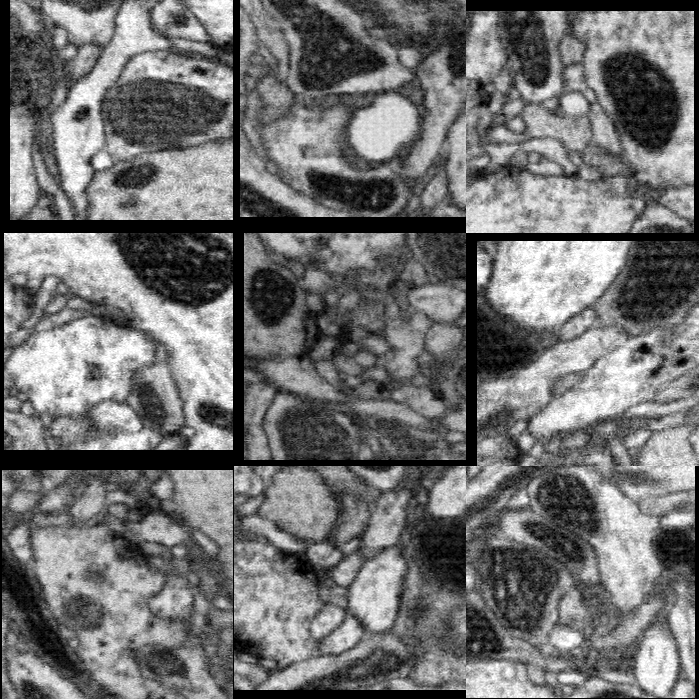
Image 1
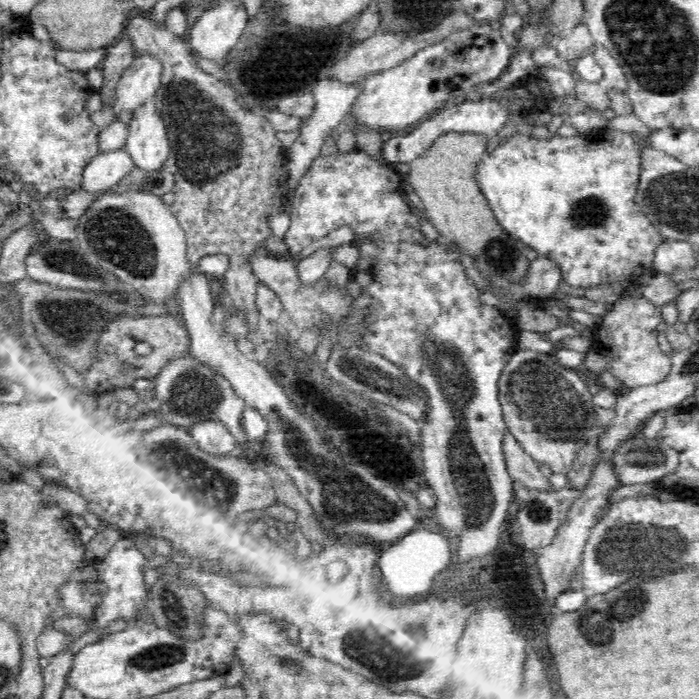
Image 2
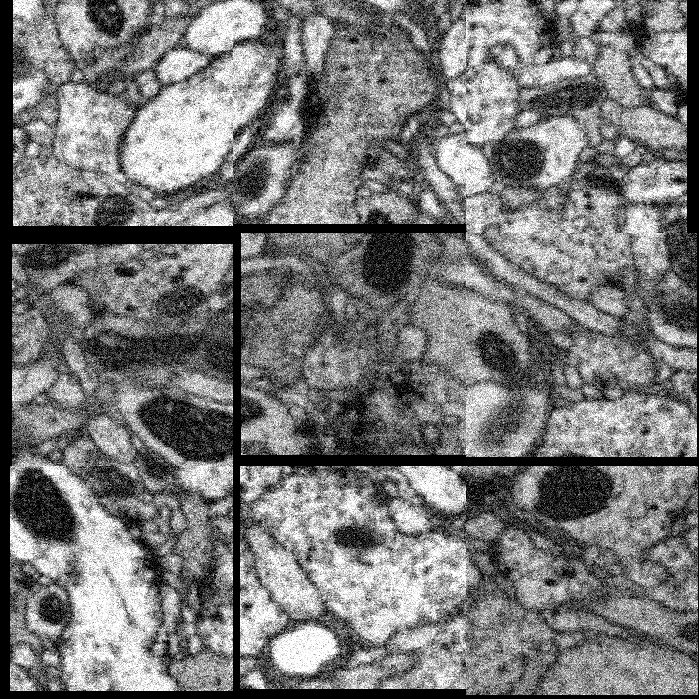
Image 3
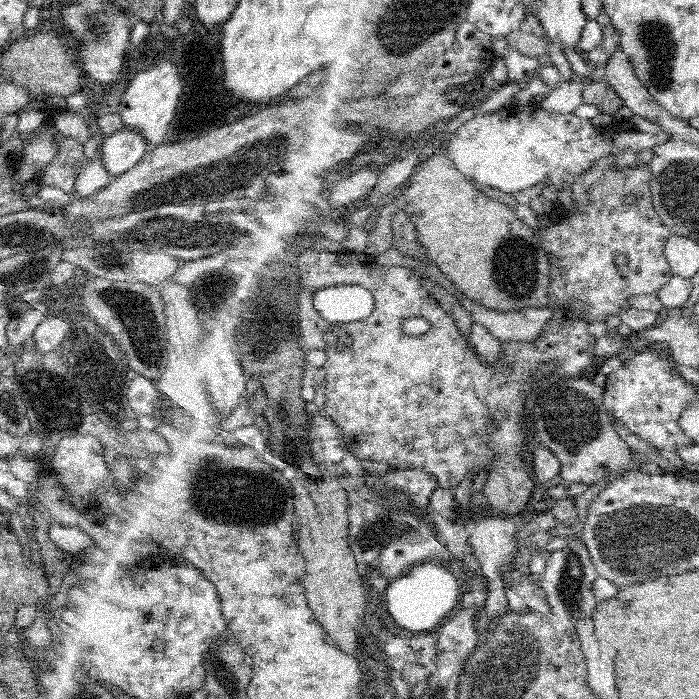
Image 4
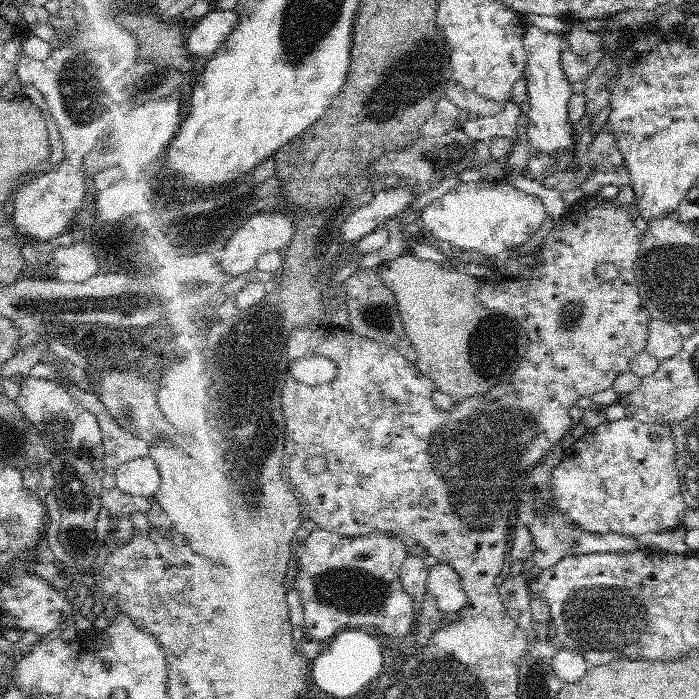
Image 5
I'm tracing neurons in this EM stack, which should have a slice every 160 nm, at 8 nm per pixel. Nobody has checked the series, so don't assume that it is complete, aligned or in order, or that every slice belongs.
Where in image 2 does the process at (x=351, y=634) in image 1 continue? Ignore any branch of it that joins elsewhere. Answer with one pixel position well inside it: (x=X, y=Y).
(x=103, y=173)

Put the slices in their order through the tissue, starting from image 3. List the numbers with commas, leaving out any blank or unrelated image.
3, 5, 4, 1, 2

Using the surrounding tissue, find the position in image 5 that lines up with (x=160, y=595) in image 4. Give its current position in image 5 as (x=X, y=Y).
(x=104, y=661)

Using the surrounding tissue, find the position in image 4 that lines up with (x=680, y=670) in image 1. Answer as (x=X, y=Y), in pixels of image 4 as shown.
(x=245, y=411)

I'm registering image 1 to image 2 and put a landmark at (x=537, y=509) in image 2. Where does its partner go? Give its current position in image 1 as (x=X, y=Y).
(x=62, y=70)

